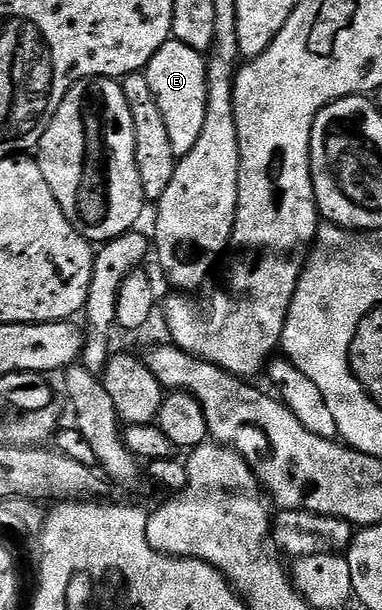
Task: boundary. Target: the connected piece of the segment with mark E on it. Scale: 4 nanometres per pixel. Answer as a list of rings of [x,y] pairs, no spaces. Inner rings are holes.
[[[169,40],[162,44],[162,48],[158,48],[158,52],[154,52],[154,56],[148,61],[146,73],[150,80],[150,92],[154,92],[154,100],[158,100],[166,133],[170,135],[174,156],[177,160],[184,158],[190,148],[198,144],[198,136],[202,136],[202,124],[206,121],[208,63],[205,55],[190,48],[190,44]]]

